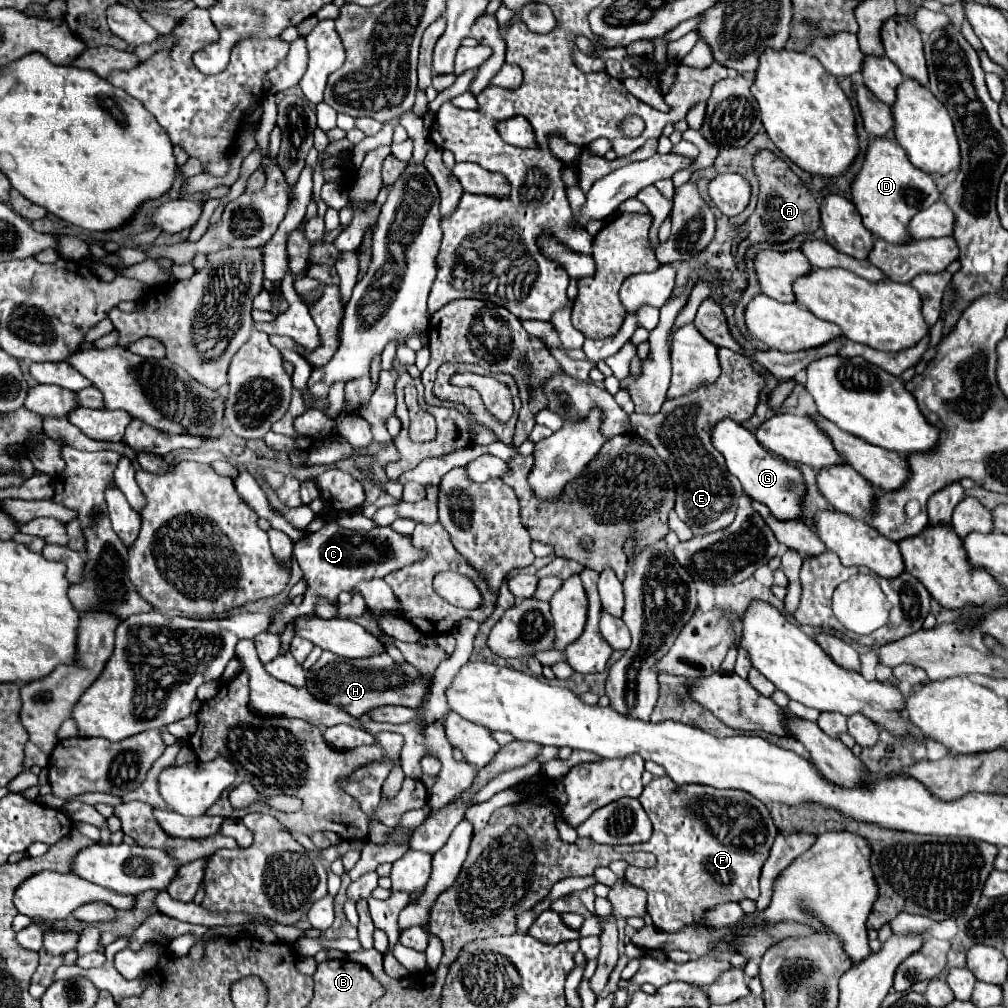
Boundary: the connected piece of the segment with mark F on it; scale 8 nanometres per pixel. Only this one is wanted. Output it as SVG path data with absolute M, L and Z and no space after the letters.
M654 778L644 792L640 794L640 804L644 806L650 822L654 824L652 838L634 846L616 846L616 852L652 852L658 862L654 868L636 868L628 866L624 878L642 888L648 894L648 914L656 928L664 932L678 932L682 928L706 928L714 930L704 922L704 914L724 902L740 902L744 898L758 898L758 876L762 862L766 862L772 842L778 834L770 810L762 806L756 798L742 790L718 790L704 784L686 784L674 786L670 778Z

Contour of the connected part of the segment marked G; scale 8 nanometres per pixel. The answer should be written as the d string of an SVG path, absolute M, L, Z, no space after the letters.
M724 418L718 422L718 426L712 428L712 444L714 448L726 458L726 466L728 470L740 480L744 492L766 504L770 508L770 512L780 518L780 520L794 520L802 516L800 504L804 498L804 482L800 476L800 470L780 458L774 458L768 450L764 450L758 440L754 438L754 434L750 430L746 430L744 426L736 424L730 418Z

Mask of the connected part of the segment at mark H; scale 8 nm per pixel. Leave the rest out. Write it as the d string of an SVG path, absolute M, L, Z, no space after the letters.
M322 652L312 668L316 668L316 674L310 674L306 678L306 690L310 690L310 694L314 694L314 698L322 702L340 706L354 718L386 704L418 708L428 692L426 680L410 664L394 664L394 660L386 652L382 652L380 656L358 660L338 658L332 652Z

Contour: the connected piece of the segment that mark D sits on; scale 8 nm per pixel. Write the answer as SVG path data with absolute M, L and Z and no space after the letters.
M870 136L864 154L864 164L852 182L852 202L856 204L864 226L886 242L906 242L906 226L910 218L922 208L934 204L940 196L936 182L930 174L910 166L906 152L890 136Z

